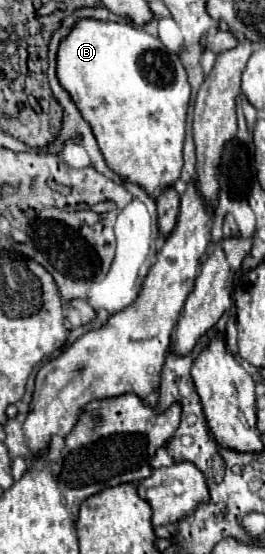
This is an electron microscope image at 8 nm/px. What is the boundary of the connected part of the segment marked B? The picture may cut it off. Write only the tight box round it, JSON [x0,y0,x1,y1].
[57,18,191,196]

